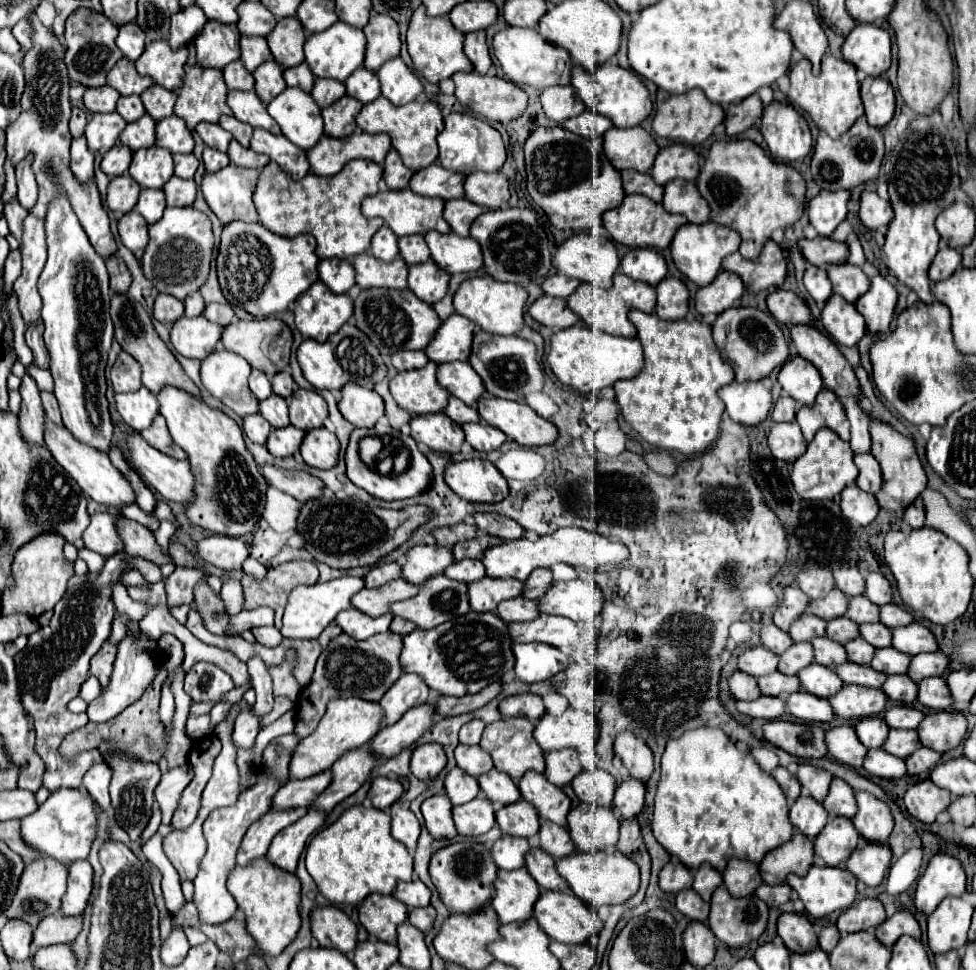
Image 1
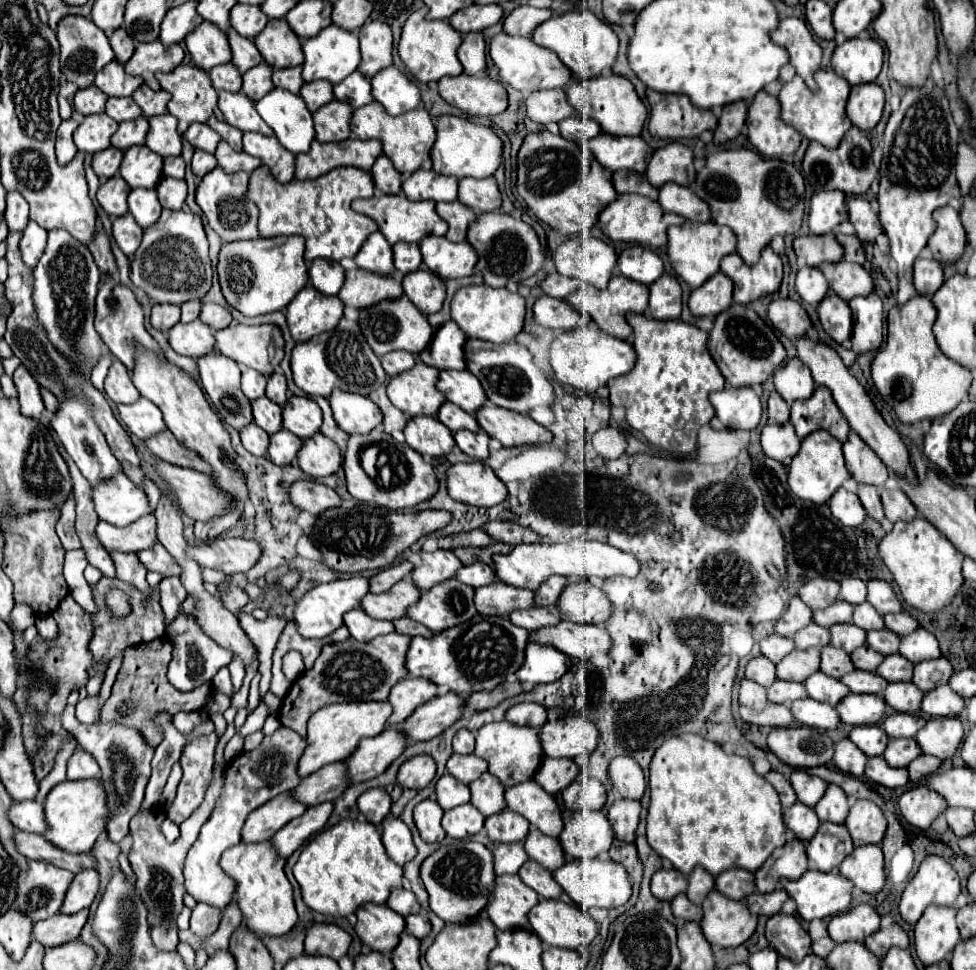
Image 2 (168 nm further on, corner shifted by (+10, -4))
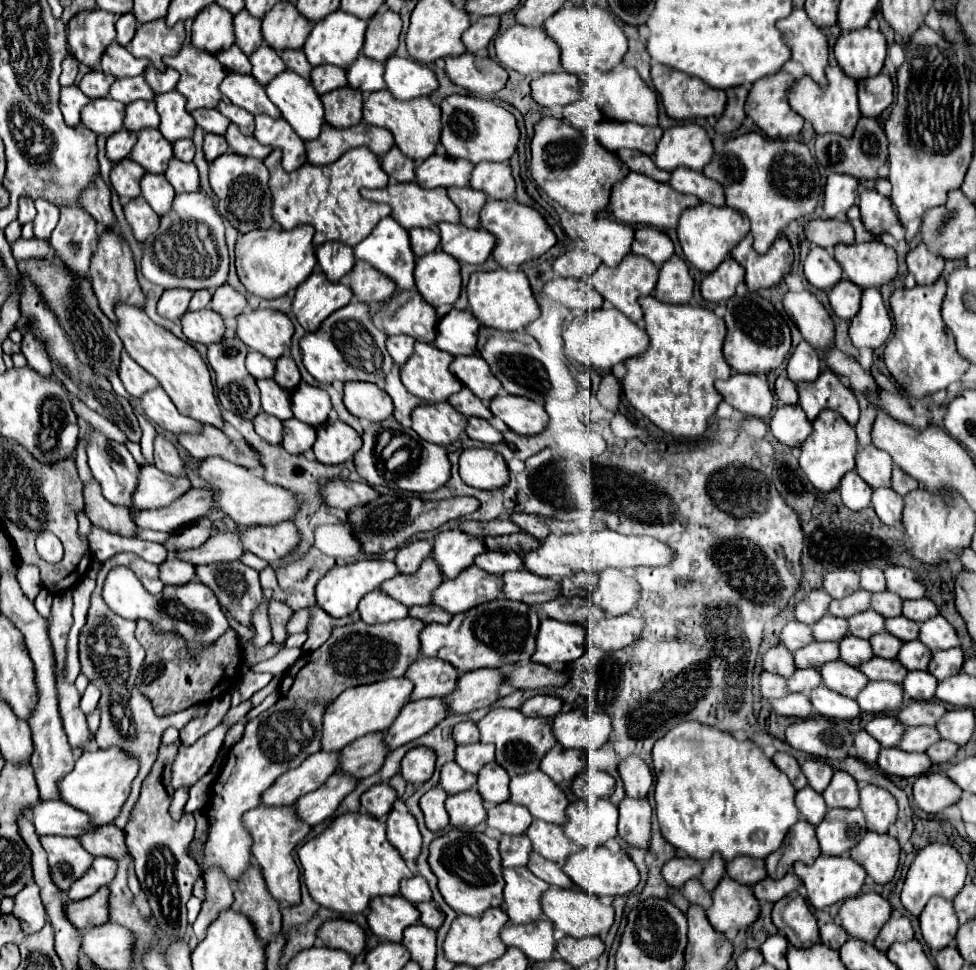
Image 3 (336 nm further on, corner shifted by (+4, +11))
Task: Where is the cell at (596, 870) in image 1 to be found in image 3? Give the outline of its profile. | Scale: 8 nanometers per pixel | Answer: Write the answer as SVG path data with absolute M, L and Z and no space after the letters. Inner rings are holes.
M606 846L594 848L594 850L580 850L572 856L568 856L566 864L564 864L564 872L586 892L594 894L594 896L622 896L632 892L638 882L638 868L632 864L630 856L624 850L618 852L610 852Z

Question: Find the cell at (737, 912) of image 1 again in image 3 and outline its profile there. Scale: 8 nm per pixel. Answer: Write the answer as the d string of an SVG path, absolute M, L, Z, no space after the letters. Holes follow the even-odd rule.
M728 876L720 880L712 892L712 898L714 904L708 908L708 920L718 932L726 932L730 928L748 928L760 914L760 906L752 894L752 888L738 884Z

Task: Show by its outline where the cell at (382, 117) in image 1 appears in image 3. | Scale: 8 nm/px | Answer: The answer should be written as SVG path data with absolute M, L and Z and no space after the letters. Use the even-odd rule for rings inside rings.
M388 90L372 92L364 98L364 120L370 126L382 126L390 130L396 138L396 146L402 150L404 156L412 160L426 160L434 154L436 144L440 142L440 106L436 106L430 98L414 98L400 102Z

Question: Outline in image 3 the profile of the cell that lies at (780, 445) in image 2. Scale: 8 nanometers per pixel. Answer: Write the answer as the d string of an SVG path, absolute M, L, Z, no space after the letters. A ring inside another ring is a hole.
M778 406L770 420L772 434L786 446L800 446L812 432L812 422L806 420L804 410L794 406Z

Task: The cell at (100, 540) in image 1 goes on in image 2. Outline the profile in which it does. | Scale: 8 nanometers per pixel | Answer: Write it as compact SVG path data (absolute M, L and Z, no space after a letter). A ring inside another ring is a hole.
M146 515L126 527L116 527L106 521L100 521L96 527L96 535L102 541L104 549L110 553L112 551L122 551L122 553L134 551L136 553L136 551L142 551L158 543L154 515Z

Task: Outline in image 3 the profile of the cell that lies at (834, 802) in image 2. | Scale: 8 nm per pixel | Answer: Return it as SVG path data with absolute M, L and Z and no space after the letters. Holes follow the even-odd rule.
M834 772L832 782L822 792L828 808L858 808L858 788L856 780L848 772Z

